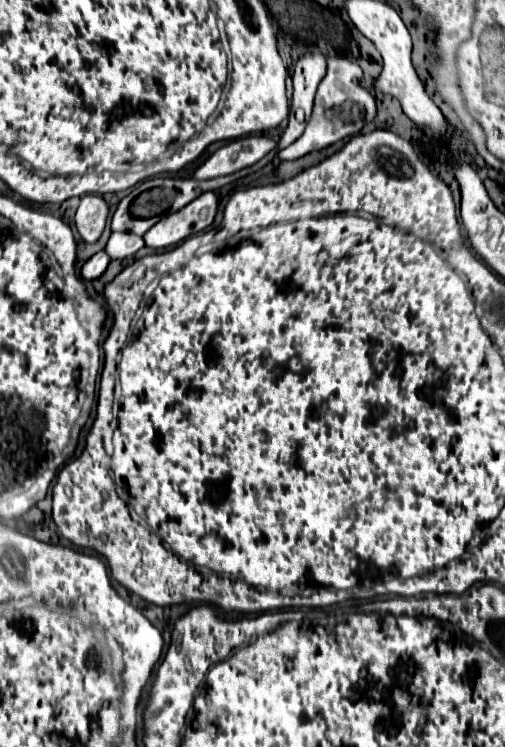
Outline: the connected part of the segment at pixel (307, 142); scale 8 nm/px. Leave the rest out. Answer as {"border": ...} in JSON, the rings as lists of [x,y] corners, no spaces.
{"border":[[[329,56],[327,58],[327,74],[321,80],[313,104],[311,118],[307,122],[307,128],[303,134],[287,148],[277,152],[279,160],[297,160],[313,150],[321,150],[325,146],[335,144],[337,140],[343,140],[347,136],[355,136],[363,130],[367,122],[375,118],[375,98],[371,96],[369,88],[363,82],[363,72],[361,68],[347,60],[345,56]]]}

